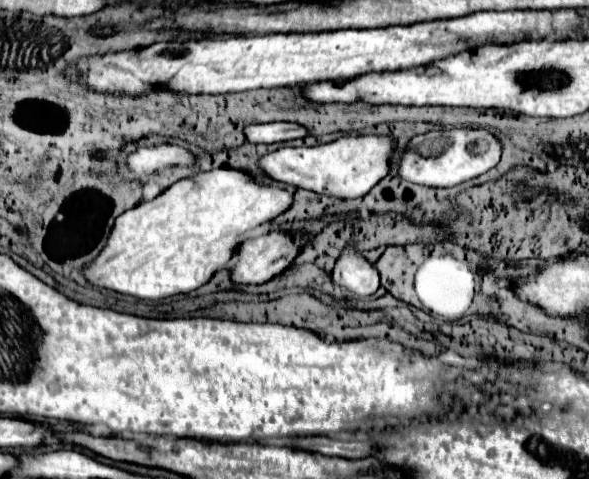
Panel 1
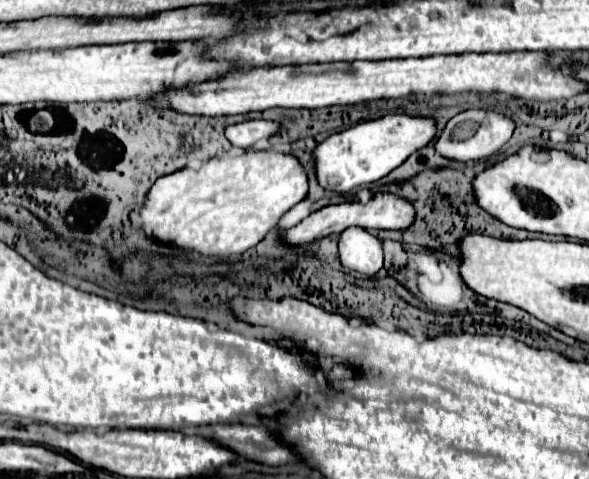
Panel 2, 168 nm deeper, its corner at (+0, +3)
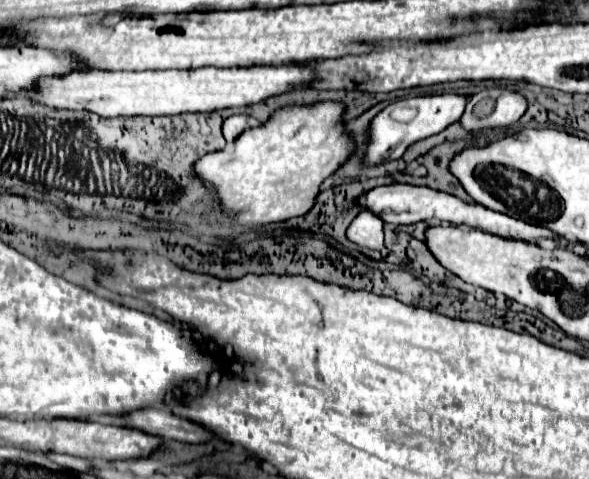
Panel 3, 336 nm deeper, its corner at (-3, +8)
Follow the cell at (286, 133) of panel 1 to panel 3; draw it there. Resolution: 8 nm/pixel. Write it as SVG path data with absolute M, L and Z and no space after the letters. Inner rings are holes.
M232 115L224 121L224 137L226 141L234 141L242 131L250 129L250 127L258 127L260 121L256 121L254 117L246 117L246 115Z

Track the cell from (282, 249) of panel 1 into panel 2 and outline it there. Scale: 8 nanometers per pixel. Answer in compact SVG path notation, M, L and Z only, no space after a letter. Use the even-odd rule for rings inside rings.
M377 192L367 204L361 202L343 202L335 206L325 206L313 214L309 214L305 220L301 220L293 228L281 230L281 238L287 244L301 244L301 242L313 242L319 238L325 238L329 234L339 234L349 226L361 226L369 230L405 230L407 224L413 222L413 206L409 200L391 194L391 192Z

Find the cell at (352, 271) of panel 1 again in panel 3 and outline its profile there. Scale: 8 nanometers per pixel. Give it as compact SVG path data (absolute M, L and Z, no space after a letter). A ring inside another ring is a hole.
M360 211L354 221L350 223L350 227L346 229L346 237L360 245L360 247L368 247L368 249L376 249L380 251L384 247L384 233L382 233L382 219L372 215L370 211Z

